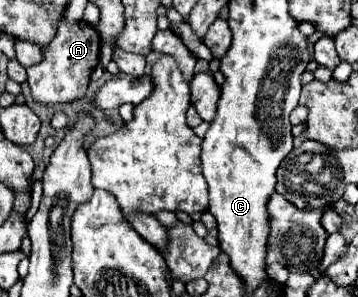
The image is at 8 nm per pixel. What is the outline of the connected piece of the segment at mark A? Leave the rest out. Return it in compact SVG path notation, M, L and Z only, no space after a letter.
M61 19L57 35L43 49L45 59L39 65L27 67L29 75L27 83L31 87L33 99L43 105L63 105L81 99L87 91L91 71L99 63L99 51L101 51L101 37L95 31L95 27L87 25L85 21L67 23L65 19Z

